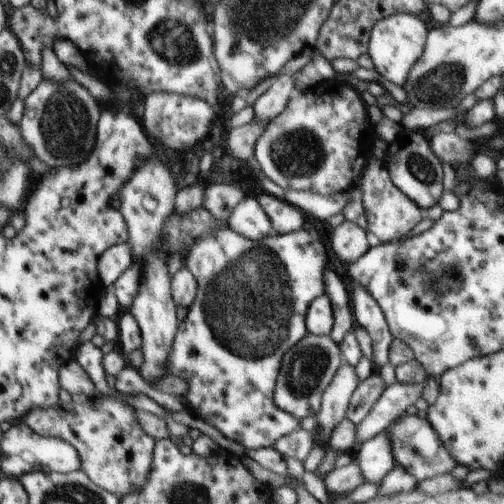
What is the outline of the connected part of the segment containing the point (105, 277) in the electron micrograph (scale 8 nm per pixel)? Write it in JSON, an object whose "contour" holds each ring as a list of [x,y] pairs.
{"contour":[[[128,243],[111,246],[98,259],[97,269],[104,288],[112,288],[118,277],[133,263],[133,254]]]}

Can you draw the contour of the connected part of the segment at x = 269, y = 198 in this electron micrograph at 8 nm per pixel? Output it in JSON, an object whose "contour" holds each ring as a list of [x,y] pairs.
{"contour":[[[263,193],[258,195],[256,200],[268,215],[275,234],[291,233],[304,226],[304,216],[300,209],[288,204],[284,199]]]}

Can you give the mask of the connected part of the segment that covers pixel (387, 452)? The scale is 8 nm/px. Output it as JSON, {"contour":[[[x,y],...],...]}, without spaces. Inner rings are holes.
{"contour":[[[387,430],[357,448],[353,456],[362,473],[364,483],[379,485],[396,465]]]}

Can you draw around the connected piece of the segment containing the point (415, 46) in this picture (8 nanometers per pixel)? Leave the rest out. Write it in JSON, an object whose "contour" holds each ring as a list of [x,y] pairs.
{"contour":[[[410,13],[394,14],[378,21],[370,32],[368,44],[368,54],[375,70],[382,77],[402,87],[411,68],[422,56],[428,33],[426,24],[418,16]]]}

